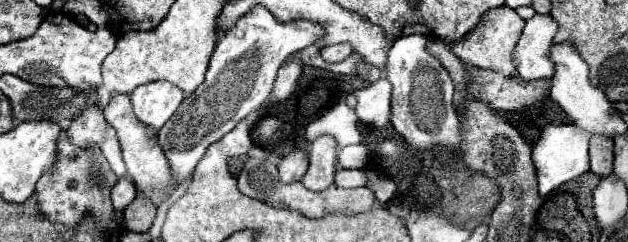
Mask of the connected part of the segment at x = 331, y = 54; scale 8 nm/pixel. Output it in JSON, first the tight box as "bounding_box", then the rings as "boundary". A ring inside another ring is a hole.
{"bounding_box":[320,44,352,64],"boundary":[[[336,44],[336,46],[326,46],[326,48],[322,48],[320,52],[322,52],[322,58],[324,58],[326,62],[334,64],[334,62],[346,60],[346,58],[352,54],[352,48],[350,48],[350,44]]]}

